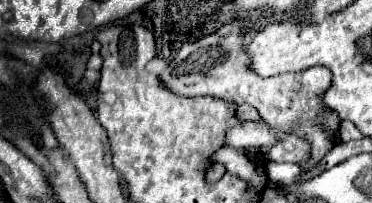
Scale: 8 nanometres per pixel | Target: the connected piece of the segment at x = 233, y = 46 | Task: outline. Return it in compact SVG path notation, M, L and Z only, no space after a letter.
M232 22L216 30L214 34L208 34L194 44L184 44L174 60L166 66L166 70L160 74L160 82L172 90L176 96L184 98L198 98L198 96L216 96L234 104L248 102L258 110L258 114L268 122L276 126L298 126L298 136L310 140L312 152L306 162L302 162L304 168L314 168L316 162L332 148L332 142L328 140L328 134L314 122L316 114L324 110L326 106L320 102L322 90L328 88L328 82L332 76L324 68L308 68L304 74L280 74L272 78L256 78L248 70L248 58L244 58L244 42L242 42L242 30L246 22Z

